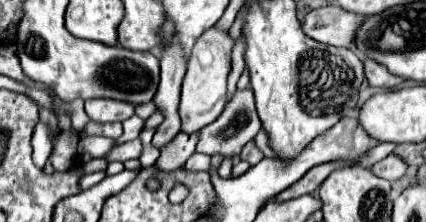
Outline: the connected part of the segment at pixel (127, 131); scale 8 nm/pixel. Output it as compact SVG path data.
M133 114L127 122L123 122L123 134L121 134L121 138L115 140L115 144L123 144L123 142L135 140L141 130L143 130L143 120Z

